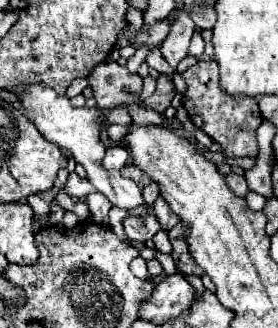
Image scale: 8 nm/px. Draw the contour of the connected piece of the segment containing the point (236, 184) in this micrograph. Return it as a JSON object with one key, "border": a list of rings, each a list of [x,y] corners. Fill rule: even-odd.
{"border":[[[227,174],[225,176],[225,180],[227,180],[227,184],[229,184],[229,188],[237,194],[237,196],[247,196],[249,194],[249,186],[247,186],[247,182],[245,182],[245,176],[239,176],[239,174]]]}

